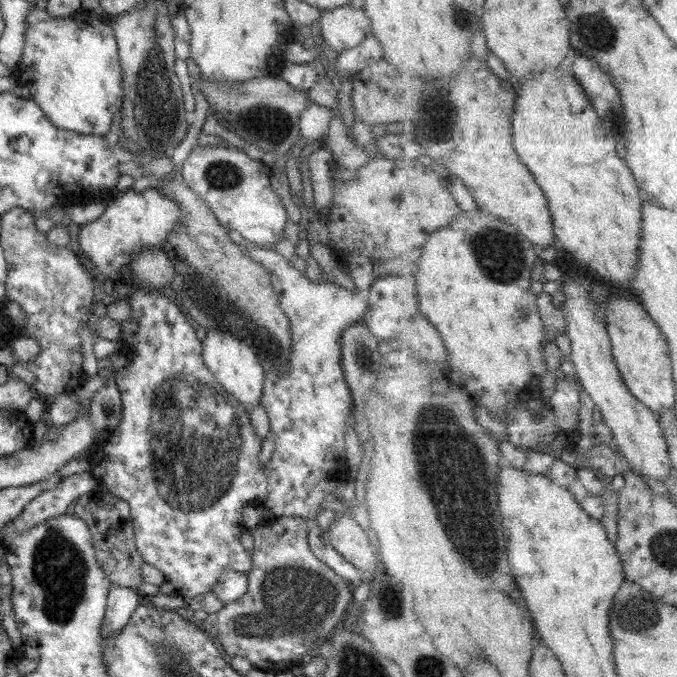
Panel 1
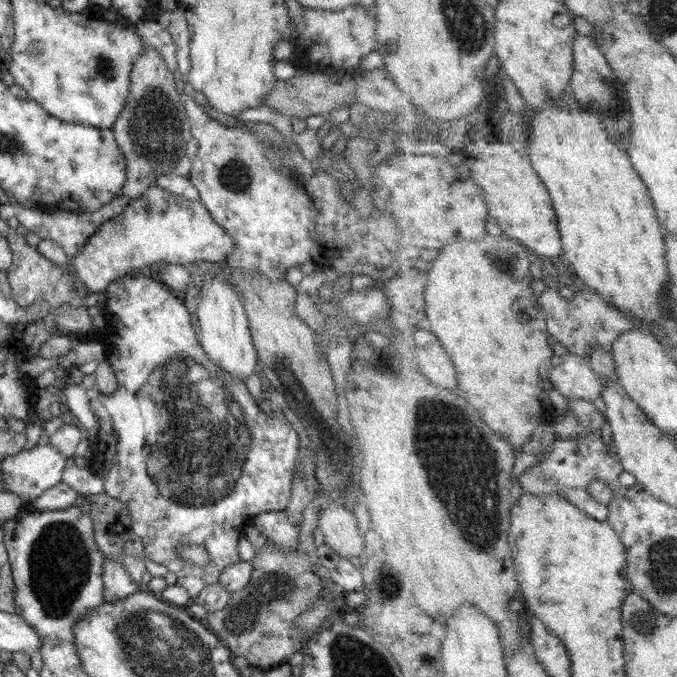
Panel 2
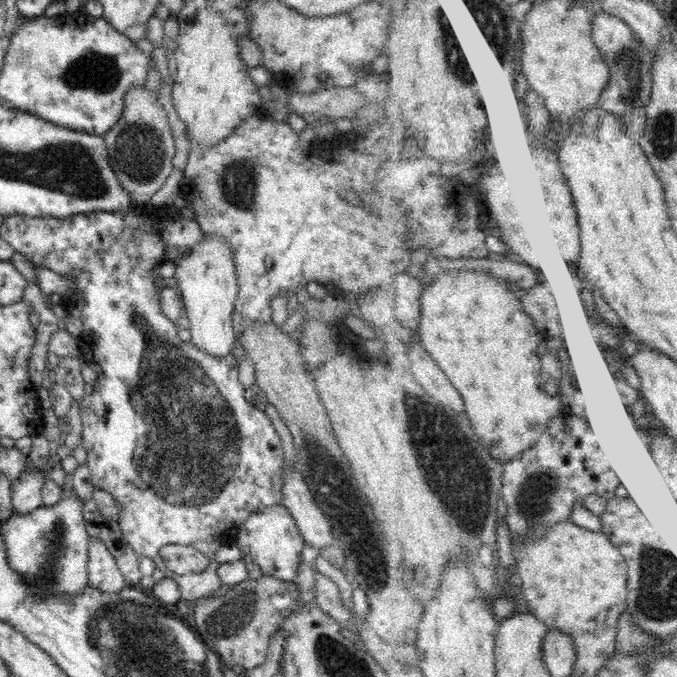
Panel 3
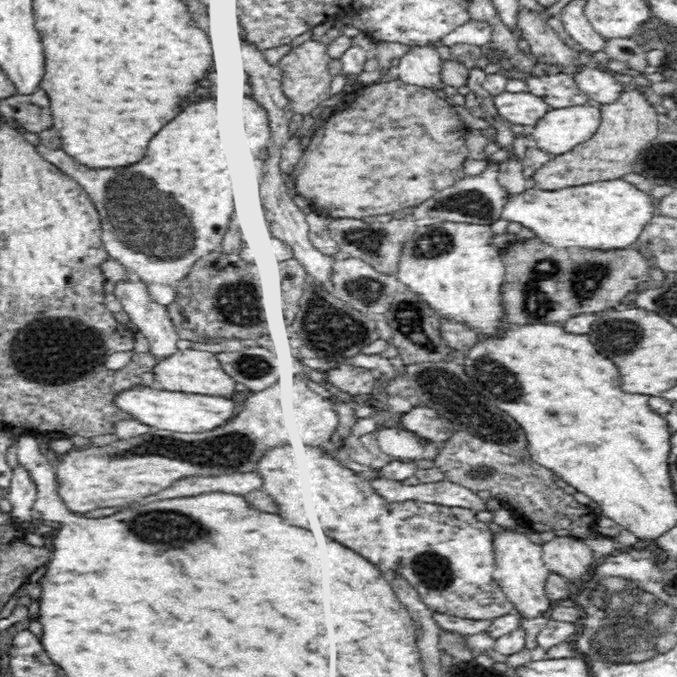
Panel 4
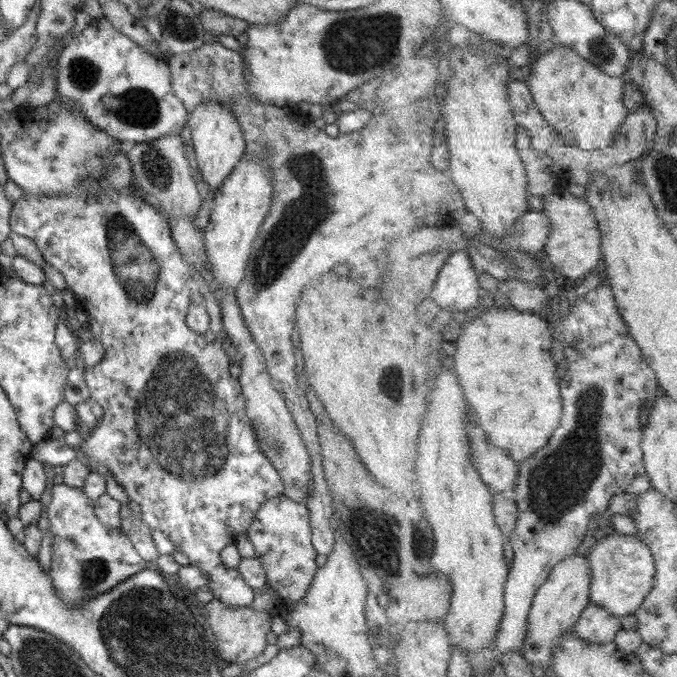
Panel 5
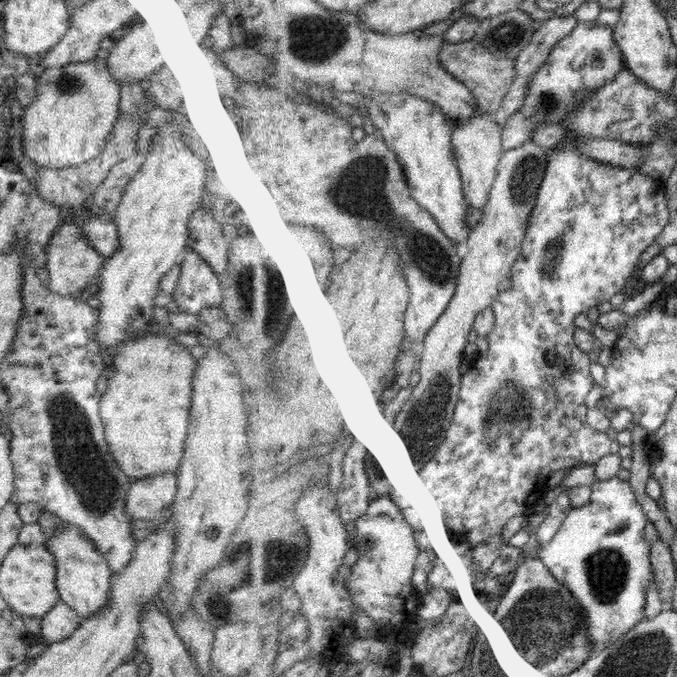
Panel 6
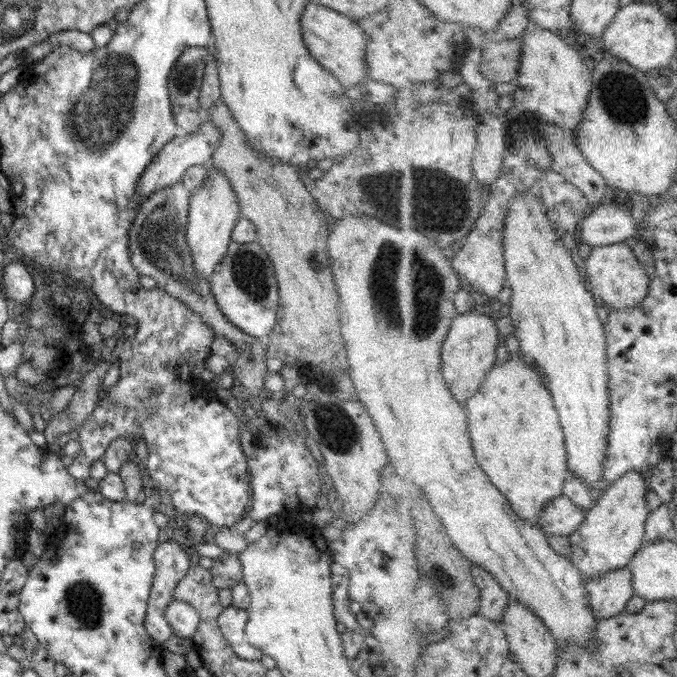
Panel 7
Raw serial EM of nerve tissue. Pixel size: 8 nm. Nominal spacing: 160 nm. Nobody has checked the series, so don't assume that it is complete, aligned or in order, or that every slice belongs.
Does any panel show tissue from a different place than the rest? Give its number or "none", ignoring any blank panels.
4

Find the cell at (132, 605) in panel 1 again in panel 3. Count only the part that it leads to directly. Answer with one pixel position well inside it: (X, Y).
(104, 575)

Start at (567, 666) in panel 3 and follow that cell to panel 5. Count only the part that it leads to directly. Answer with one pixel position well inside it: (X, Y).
(596, 626)

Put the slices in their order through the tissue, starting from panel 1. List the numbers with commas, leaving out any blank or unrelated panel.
1, 2, 3, 5, 6, 7

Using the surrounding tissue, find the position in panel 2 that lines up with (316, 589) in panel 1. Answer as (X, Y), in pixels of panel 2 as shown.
(316, 589)

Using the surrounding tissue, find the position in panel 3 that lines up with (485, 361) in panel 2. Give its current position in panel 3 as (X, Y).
(474, 366)

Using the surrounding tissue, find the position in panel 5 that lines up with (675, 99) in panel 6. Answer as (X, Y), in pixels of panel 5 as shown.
(19, 109)

